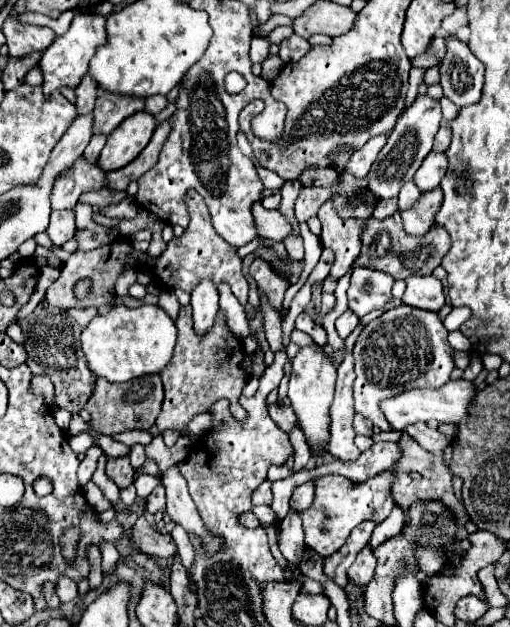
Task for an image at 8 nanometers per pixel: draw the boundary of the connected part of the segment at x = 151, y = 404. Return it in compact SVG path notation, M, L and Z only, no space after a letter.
M142 375L138 379L112 385L106 379L98 377L92 397L84 405L84 409L92 415L94 429L114 437L126 429L150 429L160 413L162 399L164 399L164 387L160 375Z

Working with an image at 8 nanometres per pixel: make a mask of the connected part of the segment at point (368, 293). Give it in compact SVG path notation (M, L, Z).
M356 267L350 279L348 307L358 317L364 317L374 309L382 309L392 301L392 285L392 275L368 267Z

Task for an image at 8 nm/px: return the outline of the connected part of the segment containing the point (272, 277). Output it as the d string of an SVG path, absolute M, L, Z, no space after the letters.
M256 259L250 267L250 273L252 273L258 289L268 295L270 304L281 310L285 292L290 286L288 280L264 259Z

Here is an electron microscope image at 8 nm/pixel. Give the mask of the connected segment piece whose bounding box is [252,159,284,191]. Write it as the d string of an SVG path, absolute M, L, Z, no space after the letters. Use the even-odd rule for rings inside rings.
M252 159L252 161L256 163L256 171L258 171L258 177L260 177L260 181L264 183L264 187L266 187L266 189L272 189L272 191L276 191L276 189L280 189L280 187L284 185L284 179L282 179L278 173L264 169L262 165L258 165L258 161L256 161L256 159Z

